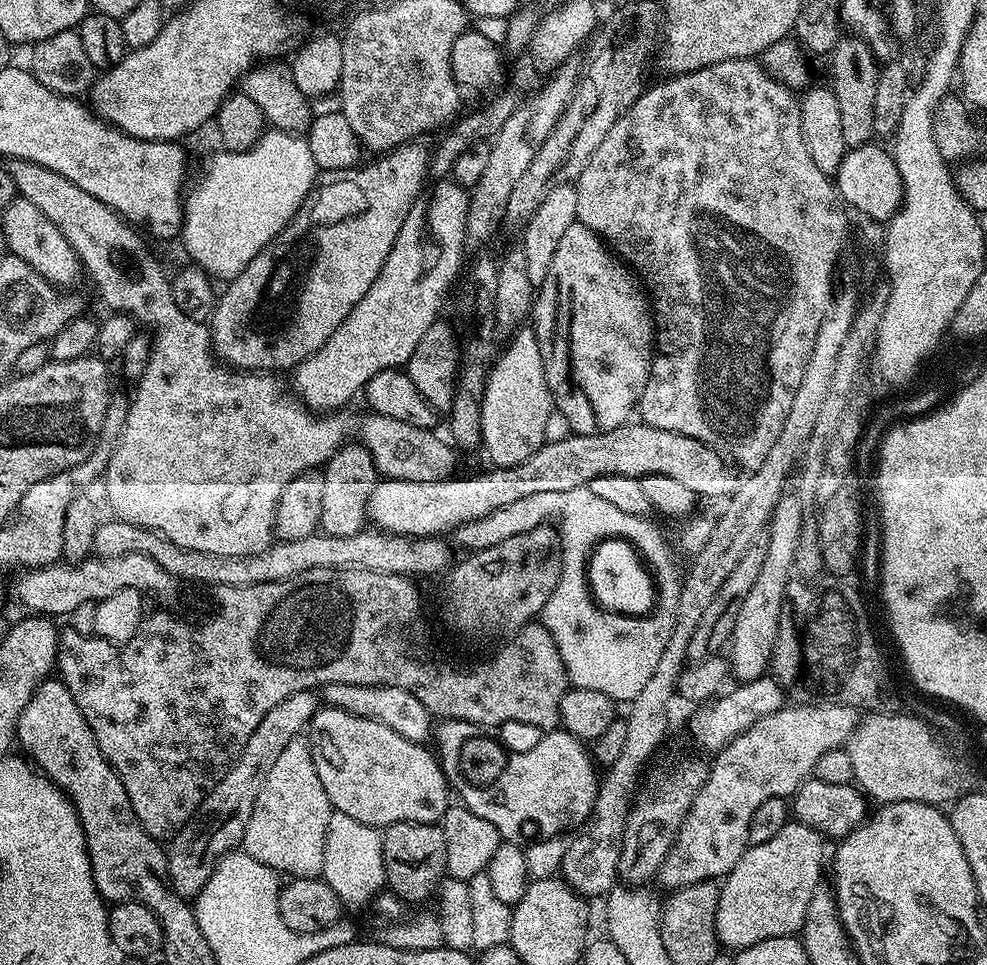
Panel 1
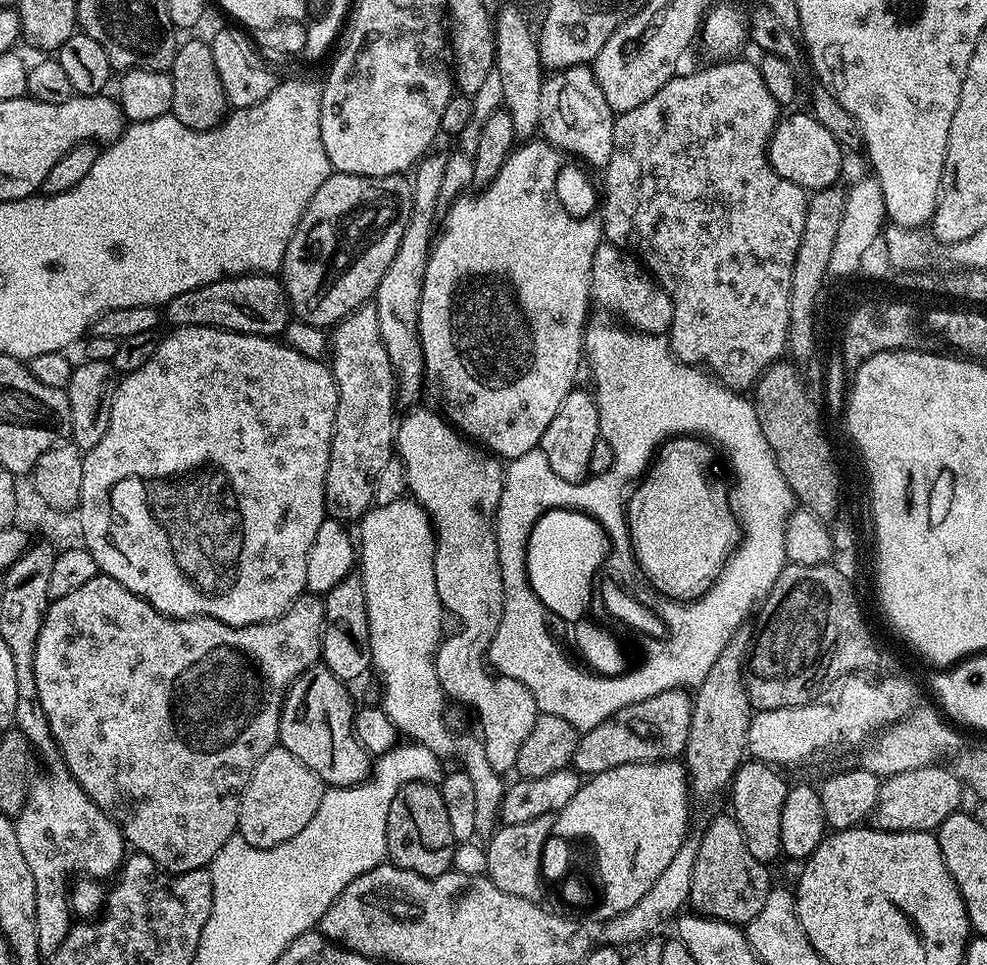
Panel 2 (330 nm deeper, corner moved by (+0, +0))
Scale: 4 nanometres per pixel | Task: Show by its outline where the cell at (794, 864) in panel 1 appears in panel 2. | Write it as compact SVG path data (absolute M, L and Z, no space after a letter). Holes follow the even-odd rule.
M929 766L906 770L902 774L887 777L881 783L874 824L882 832L935 833L940 824L950 818L950 814L961 811L963 804L960 803L963 802L964 796L966 797L966 789L951 767Z

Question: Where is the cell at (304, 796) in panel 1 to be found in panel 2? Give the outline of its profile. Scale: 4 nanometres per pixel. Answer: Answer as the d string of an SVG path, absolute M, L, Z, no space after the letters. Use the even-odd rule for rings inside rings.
M275 747L269 750L254 766L254 774L246 782L240 794L238 810L238 835L255 848L273 848L282 842L290 842L294 834L302 834L306 822L314 818L326 791L323 780L302 762L294 758L290 750Z

